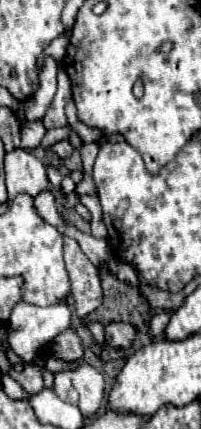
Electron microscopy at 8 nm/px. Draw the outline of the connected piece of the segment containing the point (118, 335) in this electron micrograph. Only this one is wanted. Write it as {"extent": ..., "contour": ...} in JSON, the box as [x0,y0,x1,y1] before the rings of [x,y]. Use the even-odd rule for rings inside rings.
{"extent":[106,322,136,350],"contour":[[[112,322],[106,326],[106,344],[114,350],[130,348],[134,344],[134,338],[136,338],[136,330],[132,324]]]}

